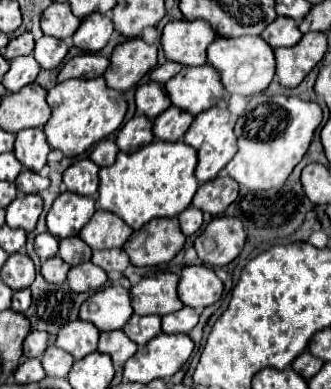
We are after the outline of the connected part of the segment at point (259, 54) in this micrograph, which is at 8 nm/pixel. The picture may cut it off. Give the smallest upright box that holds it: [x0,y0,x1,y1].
[208,37,276,97]

